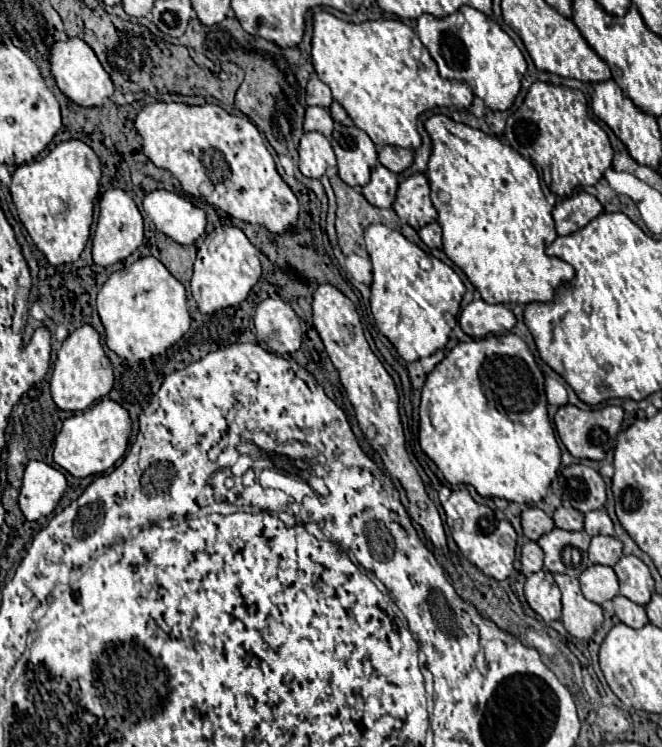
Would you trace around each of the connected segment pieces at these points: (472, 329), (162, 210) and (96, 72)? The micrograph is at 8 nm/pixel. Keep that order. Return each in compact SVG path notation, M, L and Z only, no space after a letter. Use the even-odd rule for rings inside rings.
M471 301L459 315L459 325L469 337L485 337L513 329L517 323L507 305L489 305L485 301Z
M151 191L143 199L143 209L153 225L179 245L193 245L205 235L205 211L171 191Z
M75 37L55 43L55 47L51 47L51 71L57 81L57 87L77 105L85 105L85 107L101 105L107 97L113 95L111 77L105 73L93 49L83 39Z

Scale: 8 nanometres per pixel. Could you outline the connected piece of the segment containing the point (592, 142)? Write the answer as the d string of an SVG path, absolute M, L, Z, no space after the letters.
M535 81L523 105L509 115L503 139L543 169L543 181L559 197L571 197L579 187L595 185L611 167L613 147L607 133L589 117L587 99L579 89Z

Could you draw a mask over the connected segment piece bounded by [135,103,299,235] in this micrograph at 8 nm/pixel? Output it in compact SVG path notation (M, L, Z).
M153 103L137 115L135 127L143 139L143 153L157 167L177 177L185 193L203 197L209 205L233 219L263 225L277 235L287 233L295 225L299 201L279 177L261 133L247 117L231 115L219 105L189 107L181 103Z

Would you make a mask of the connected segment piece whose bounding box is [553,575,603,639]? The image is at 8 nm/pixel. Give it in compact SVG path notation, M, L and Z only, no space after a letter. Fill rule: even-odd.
M553 575L563 599L563 625L577 639L591 639L603 625L603 609L583 597L579 581L569 575Z

